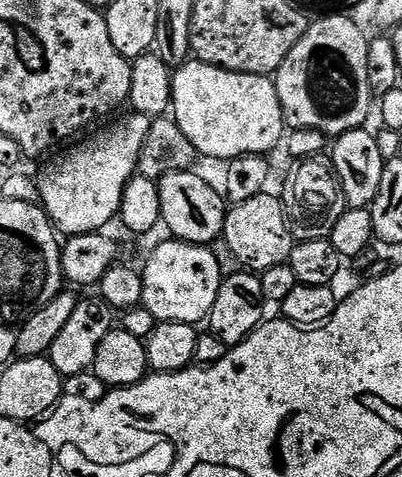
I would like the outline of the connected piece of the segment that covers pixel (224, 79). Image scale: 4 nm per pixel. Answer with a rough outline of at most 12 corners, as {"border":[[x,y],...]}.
{"border":[[176,66],[171,117],[220,163],[287,133],[272,76]]}

